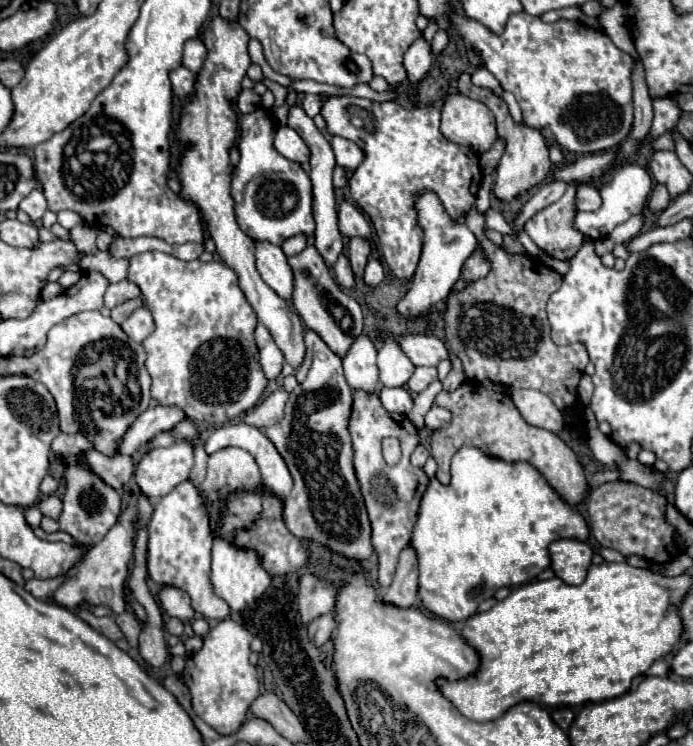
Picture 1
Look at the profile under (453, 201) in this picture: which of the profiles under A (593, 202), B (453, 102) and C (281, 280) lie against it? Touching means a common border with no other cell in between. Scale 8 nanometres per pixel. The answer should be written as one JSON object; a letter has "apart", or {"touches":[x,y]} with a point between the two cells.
{"A":"apart","B":{"touches":[450,139]},"C":"apart"}

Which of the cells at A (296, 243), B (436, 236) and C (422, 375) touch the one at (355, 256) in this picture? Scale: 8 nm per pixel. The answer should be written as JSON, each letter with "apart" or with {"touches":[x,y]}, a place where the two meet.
{"A":"apart","B":"apart","C":"apart"}

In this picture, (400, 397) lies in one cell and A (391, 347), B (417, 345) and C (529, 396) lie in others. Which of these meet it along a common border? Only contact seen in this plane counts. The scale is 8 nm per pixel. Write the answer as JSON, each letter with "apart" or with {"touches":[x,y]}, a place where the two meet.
{"A":{"touches":[393,386]},"B":"apart","C":"apart"}

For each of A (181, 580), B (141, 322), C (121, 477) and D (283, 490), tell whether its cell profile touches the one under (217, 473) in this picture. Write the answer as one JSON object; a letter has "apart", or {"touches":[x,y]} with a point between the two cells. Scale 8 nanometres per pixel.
{"A":{"touches":[206,511]},"B":"apart","C":"apart","D":{"touches":[249,454]}}

